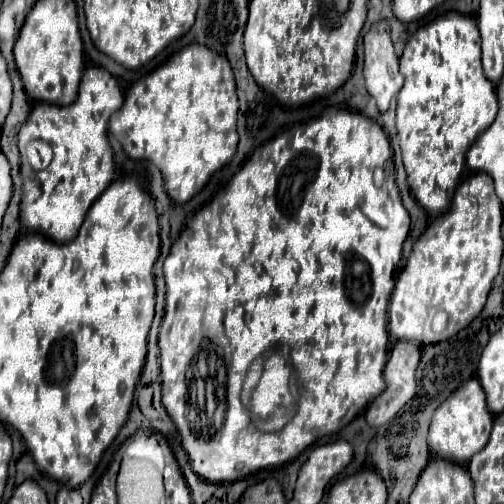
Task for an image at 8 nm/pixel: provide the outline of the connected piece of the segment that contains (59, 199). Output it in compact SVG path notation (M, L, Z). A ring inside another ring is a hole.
M87 66L73 104L57 106L39 102L33 106L31 116L17 136L17 144L23 154L21 224L27 232L39 232L55 242L69 242L77 236L87 210L113 180L113 150L107 138L107 122L121 104L123 92L117 78L101 66ZM31 140L45 140L53 148L53 160L45 170L37 172L27 162L25 148Z

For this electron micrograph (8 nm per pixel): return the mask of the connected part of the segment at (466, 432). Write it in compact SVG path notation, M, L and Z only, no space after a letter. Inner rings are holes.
M471 378L439 406L439 412L435 412L429 432L431 450L445 460L459 462L465 466L471 460L471 456L487 444L491 434L491 424L493 416L491 412L487 412L487 400L483 400L483 388L479 388L477 378Z

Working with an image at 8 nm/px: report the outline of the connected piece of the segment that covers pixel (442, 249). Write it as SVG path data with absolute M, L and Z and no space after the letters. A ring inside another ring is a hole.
M475 172L457 186L451 208L429 222L427 230L415 242L413 252L407 258L407 264L395 282L389 304L389 332L393 338L409 340L419 346L437 344L441 340L449 340L451 336L455 336L483 310L503 256L501 222L503 206L495 196L491 176Z

